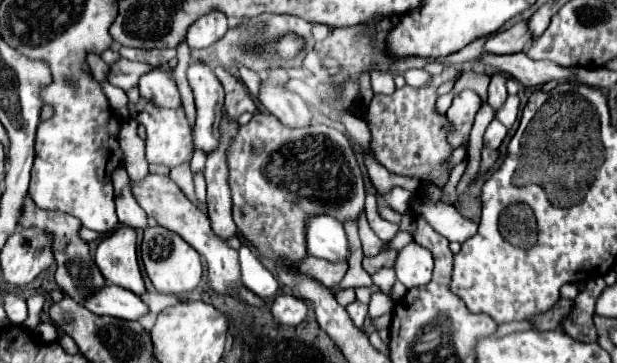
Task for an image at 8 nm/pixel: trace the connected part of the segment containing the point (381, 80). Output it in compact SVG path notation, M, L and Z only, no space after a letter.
M379 69L371 71L371 87L375 93L393 93L395 91L395 83L393 83L393 75L383 73Z

